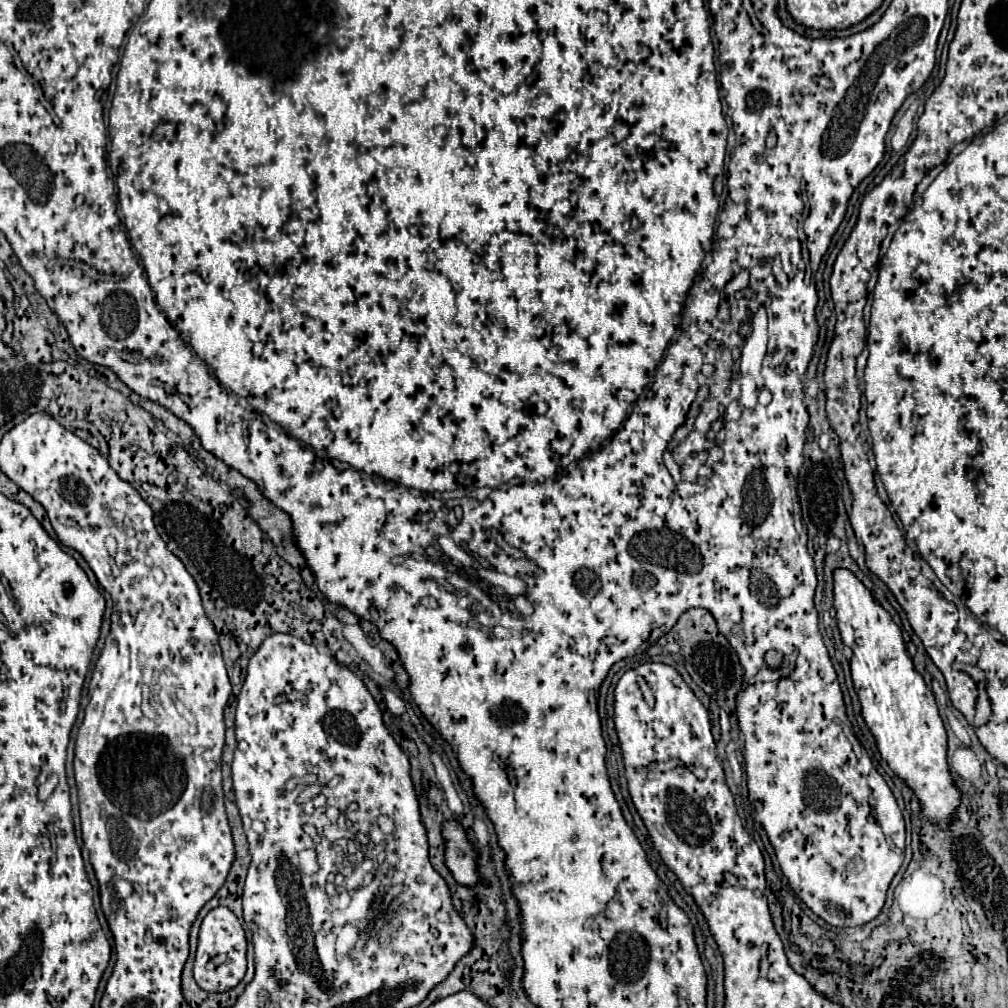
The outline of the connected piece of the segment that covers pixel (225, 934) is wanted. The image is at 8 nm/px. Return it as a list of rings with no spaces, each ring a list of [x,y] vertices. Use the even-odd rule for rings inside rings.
[[[223,906],[211,910],[205,916],[199,930],[199,946],[197,946],[197,958],[193,970],[197,984],[207,992],[225,992],[227,988],[239,984],[239,980],[245,976],[247,970],[245,950],[247,950],[247,940],[237,916]]]

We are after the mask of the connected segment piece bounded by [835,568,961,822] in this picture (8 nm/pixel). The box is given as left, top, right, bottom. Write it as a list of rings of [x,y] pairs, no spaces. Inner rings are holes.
[[[843,568],[835,570],[835,610],[843,644],[853,650],[851,676],[859,704],[863,708],[863,720],[877,742],[881,758],[899,778],[903,778],[913,788],[913,792],[921,800],[923,814],[931,822],[949,820],[951,812],[955,812],[955,808],[959,806],[961,796],[947,770],[947,734],[931,690],[925,686],[921,674],[915,672],[913,662],[907,656],[899,626],[893,622],[889,612],[873,600],[871,592],[849,570]]]

